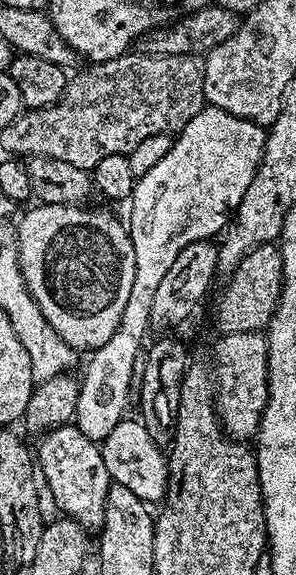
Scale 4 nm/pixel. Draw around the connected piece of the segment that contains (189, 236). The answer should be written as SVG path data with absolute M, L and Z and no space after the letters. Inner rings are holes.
M205 106L188 122L179 129L174 137L169 154L149 170L149 174L138 177L135 189L131 191L129 207L131 207L131 220L129 231L133 242L133 286L129 289L129 302L125 302L125 311L121 314L121 322L117 322L117 330L105 346L94 349L90 353L91 361L87 369L81 372L79 381L79 397L75 411L74 425L83 431L85 436L96 443L106 441L117 426L128 415L127 403L133 400L131 383L137 380L137 365L141 360L141 353L148 339L147 328L152 327L151 307L153 297L161 278L165 278L169 266L177 262L177 254L185 250L198 240L211 240L218 237L226 229L229 217L239 207L241 198L245 198L245 190L249 190L249 182L253 182L253 174L257 174L257 166L263 157L267 134L264 125L255 124L245 118L237 118L220 108Z

